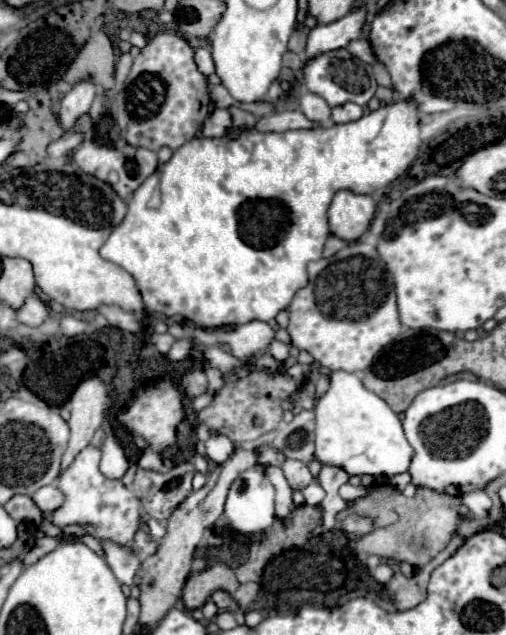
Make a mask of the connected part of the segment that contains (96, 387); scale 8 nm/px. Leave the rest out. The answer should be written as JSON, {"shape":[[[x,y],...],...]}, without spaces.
{"shape":[[[98,379],[82,381],[72,395],[72,417],[70,425],[70,441],[68,449],[62,457],[62,471],[76,459],[76,455],[90,445],[94,433],[100,429],[106,407],[106,385]]]}

